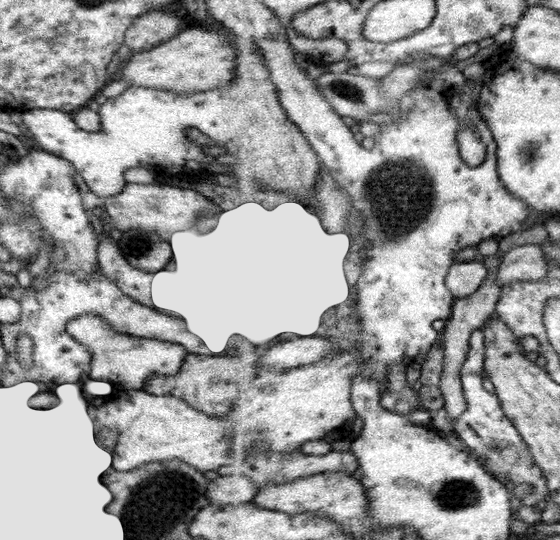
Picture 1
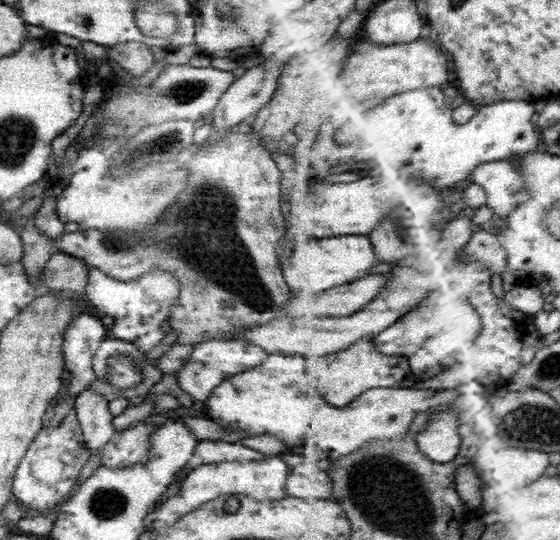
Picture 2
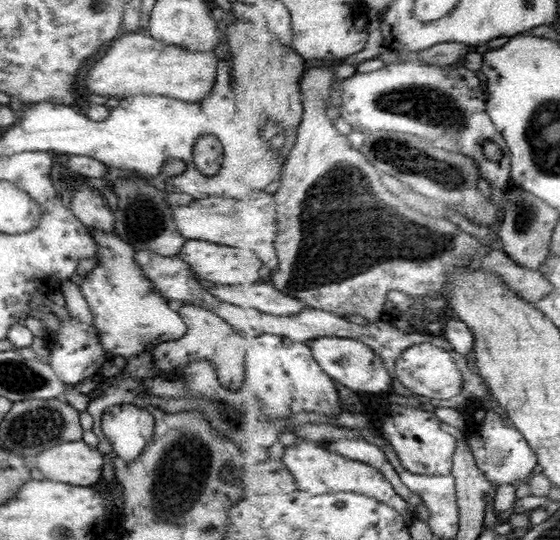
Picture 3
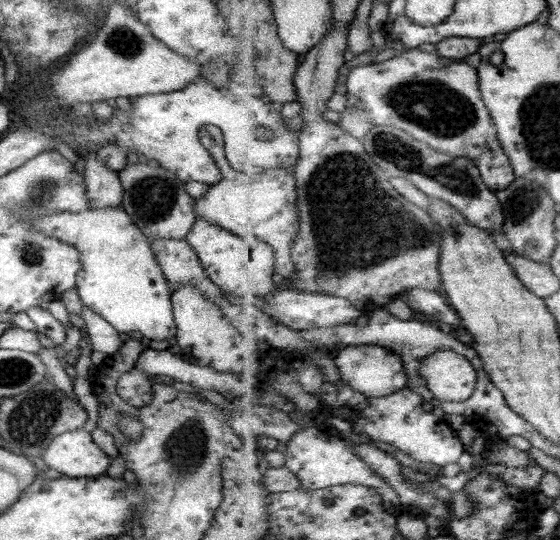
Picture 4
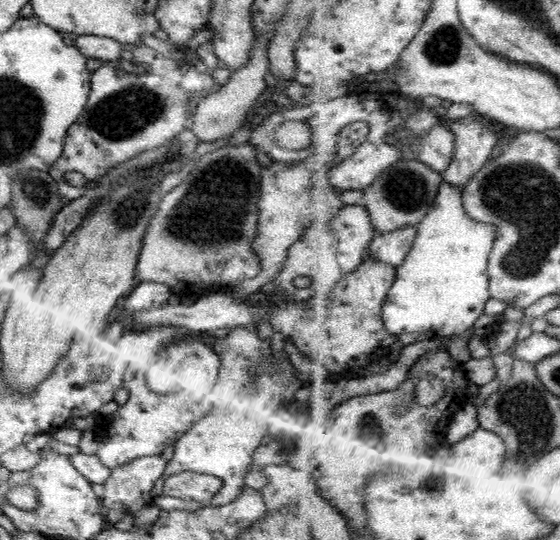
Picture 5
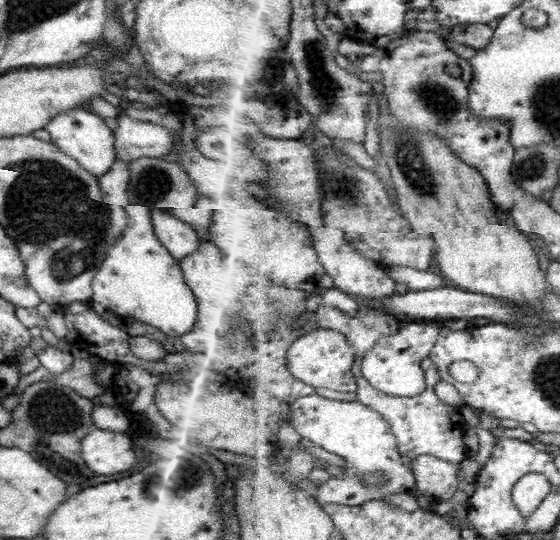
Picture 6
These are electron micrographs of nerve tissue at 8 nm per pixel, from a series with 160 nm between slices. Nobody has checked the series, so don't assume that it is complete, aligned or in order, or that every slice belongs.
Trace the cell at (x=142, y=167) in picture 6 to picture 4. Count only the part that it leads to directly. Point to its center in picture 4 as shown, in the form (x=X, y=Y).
(x=155, y=199)

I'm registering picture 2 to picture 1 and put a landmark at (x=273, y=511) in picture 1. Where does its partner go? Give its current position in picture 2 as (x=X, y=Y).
(x=274, y=505)

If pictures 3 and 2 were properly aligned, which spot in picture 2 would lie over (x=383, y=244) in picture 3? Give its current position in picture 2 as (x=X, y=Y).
(x=164, y=238)

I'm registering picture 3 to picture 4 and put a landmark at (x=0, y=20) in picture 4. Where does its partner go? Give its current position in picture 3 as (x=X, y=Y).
(x=0, y=21)

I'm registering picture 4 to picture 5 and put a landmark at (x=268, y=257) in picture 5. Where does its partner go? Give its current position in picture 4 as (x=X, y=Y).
(x=298, y=254)

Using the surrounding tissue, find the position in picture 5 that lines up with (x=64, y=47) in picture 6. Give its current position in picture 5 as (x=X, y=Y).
(x=490, y=44)

